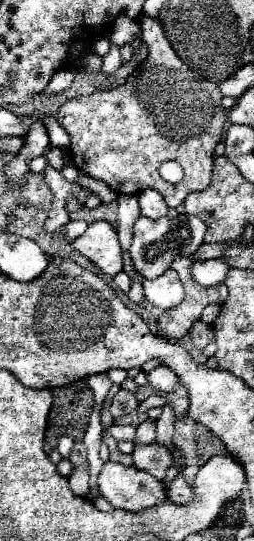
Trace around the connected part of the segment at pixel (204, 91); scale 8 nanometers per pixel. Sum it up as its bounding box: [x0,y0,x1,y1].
[58,17,226,207]

